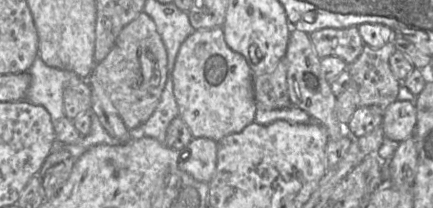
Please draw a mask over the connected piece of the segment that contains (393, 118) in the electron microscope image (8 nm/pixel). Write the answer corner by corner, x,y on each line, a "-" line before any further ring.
396,100
383,111
382,128
386,138
402,142
414,136
417,111
414,102

